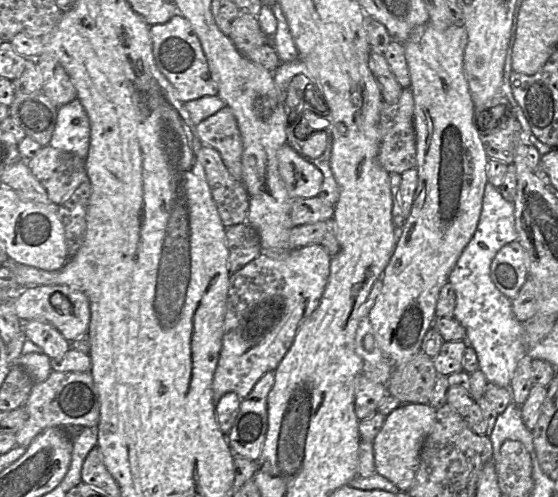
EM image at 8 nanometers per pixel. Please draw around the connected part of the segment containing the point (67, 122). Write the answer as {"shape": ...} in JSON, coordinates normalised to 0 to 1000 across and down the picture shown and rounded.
{"shape":[[[140,197],[104,215],[88,294],[154,320],[161,296],[161,245]]]}

